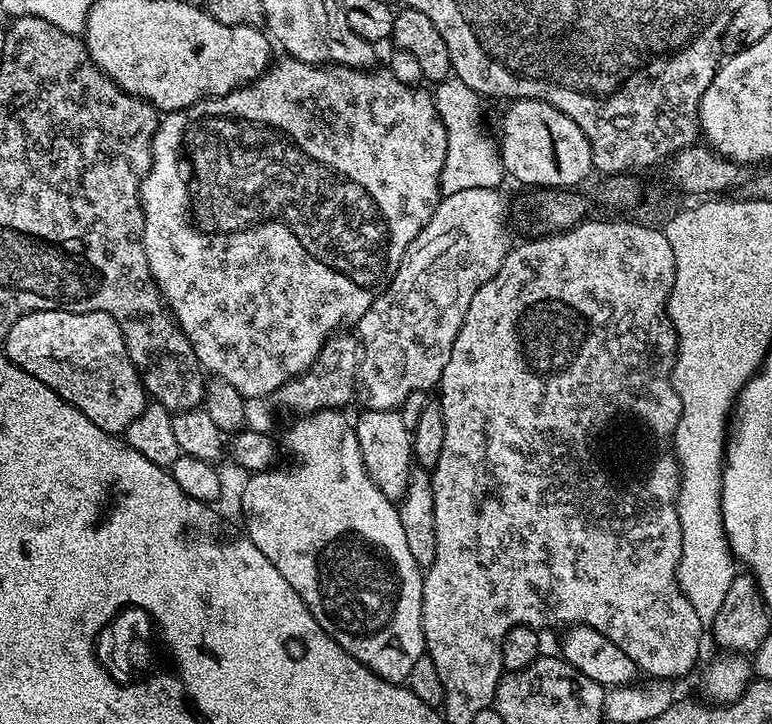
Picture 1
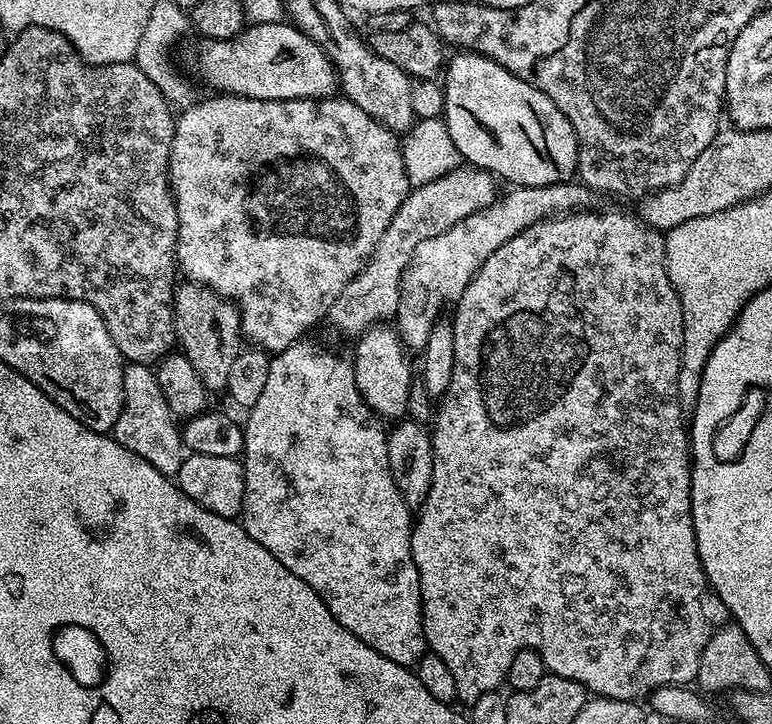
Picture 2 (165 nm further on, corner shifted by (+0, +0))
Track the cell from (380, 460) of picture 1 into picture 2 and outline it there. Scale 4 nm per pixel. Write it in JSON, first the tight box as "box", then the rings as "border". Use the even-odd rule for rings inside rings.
{"box":[352,326,412,422],"border":[[[373,326],[355,344],[356,356],[352,360],[352,369],[358,394],[385,421],[395,422],[401,419],[407,413],[404,411],[412,396],[412,364],[404,357],[406,349],[400,340],[400,333],[392,326]]]}

